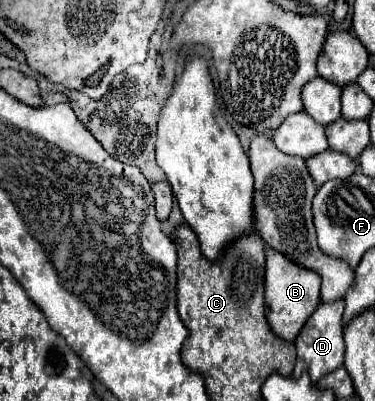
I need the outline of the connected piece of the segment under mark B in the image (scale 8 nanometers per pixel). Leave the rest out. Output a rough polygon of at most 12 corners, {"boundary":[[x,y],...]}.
{"boundary":[[267,249],[267,321],[293,341],[321,277]]}

